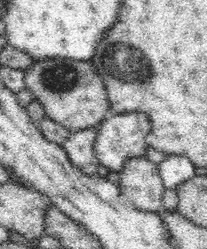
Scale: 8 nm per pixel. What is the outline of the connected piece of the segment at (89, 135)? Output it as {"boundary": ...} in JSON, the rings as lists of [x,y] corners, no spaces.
{"boundary":[[[97,128],[74,131],[66,138],[66,141],[61,143],[71,164],[88,175],[96,174],[100,167],[100,162],[93,150],[97,135]]]}

